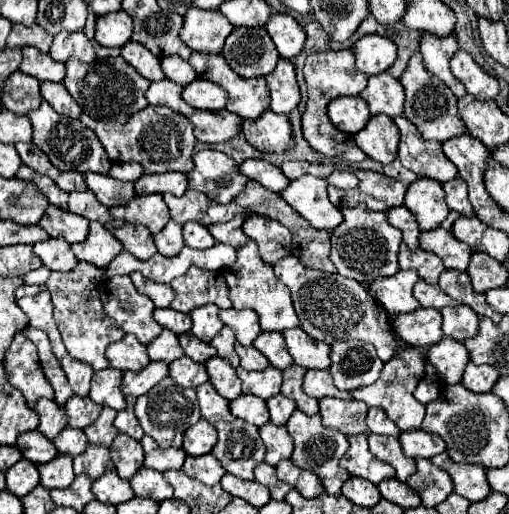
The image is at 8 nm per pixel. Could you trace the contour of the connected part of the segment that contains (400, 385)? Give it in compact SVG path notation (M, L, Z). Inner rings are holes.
M398 339L398 343L404 345L404 349L384 365L378 381L374 385L368 387L360 387L352 391L352 397L358 401L364 401L368 407L380 407L386 411L386 415L402 429L402 431L410 431L410 429L420 429L420 423L424 419L424 411L426 407L422 403L418 403L414 399L414 389L418 387L418 383L424 377L424 349L406 345L404 341Z

